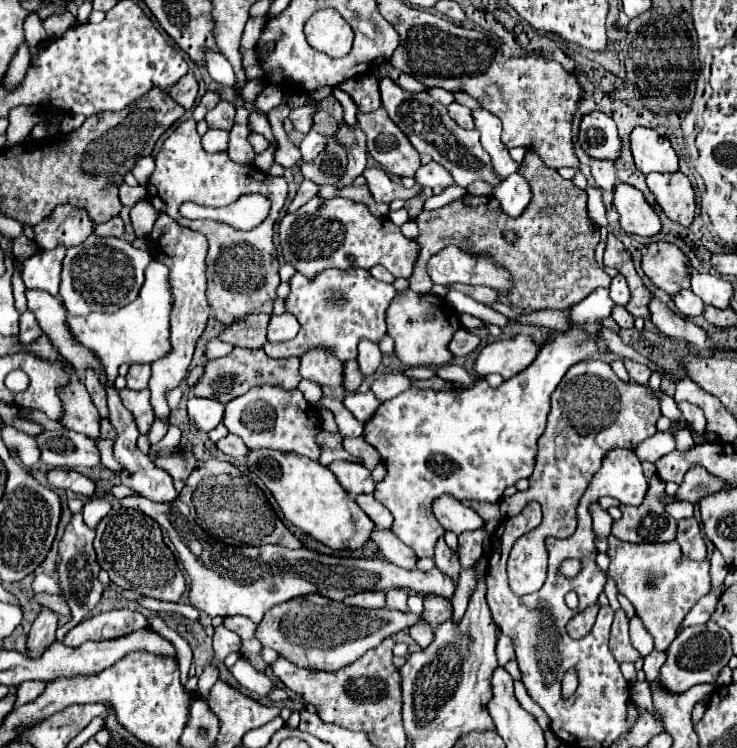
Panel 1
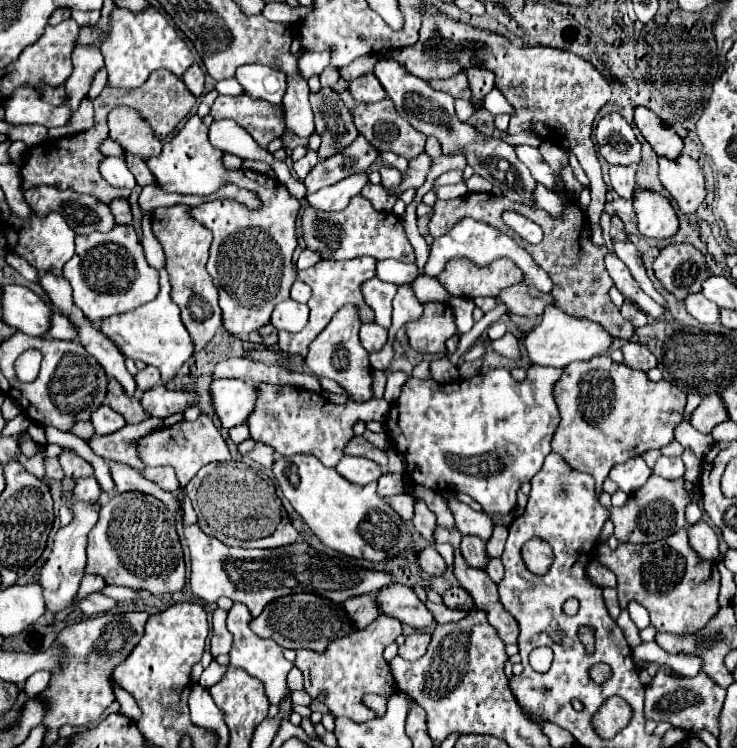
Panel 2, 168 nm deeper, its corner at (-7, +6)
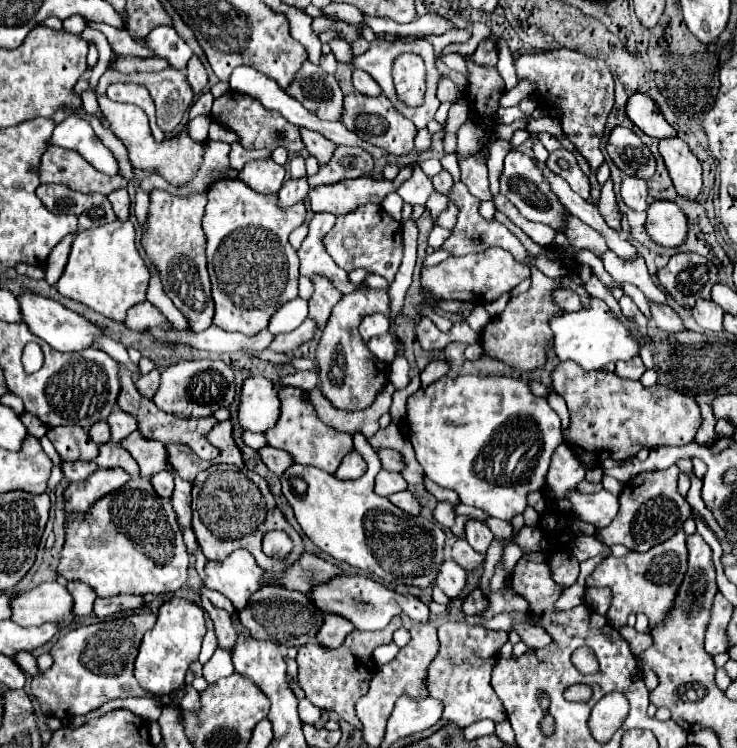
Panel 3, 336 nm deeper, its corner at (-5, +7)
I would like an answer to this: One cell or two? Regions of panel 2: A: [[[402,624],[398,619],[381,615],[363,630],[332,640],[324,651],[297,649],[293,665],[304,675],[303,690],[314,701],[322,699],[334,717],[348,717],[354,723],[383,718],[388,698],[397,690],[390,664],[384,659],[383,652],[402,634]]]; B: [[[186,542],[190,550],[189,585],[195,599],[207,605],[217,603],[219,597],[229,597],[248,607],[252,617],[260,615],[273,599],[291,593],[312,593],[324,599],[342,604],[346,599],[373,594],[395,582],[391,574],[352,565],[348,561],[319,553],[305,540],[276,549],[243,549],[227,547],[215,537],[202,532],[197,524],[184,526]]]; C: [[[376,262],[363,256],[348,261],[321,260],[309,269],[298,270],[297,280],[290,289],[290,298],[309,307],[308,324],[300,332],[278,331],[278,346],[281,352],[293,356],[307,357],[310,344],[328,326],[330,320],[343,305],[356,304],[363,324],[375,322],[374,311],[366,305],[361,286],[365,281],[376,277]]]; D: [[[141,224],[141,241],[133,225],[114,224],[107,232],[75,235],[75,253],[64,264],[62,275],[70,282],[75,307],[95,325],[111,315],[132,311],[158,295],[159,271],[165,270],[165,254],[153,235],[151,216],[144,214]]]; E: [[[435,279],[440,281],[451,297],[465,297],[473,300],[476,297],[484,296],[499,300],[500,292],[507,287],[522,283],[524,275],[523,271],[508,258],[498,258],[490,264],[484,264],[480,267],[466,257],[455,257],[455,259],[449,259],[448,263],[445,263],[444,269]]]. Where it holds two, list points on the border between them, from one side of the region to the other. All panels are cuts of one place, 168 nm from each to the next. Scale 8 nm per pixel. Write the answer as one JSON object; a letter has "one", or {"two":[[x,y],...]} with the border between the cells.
{"A":{"two":[[387,698],[382,694],[367,693],[361,699],[375,717]]},"B":"one","C":{"two":[[297,280],[302,280],[310,288],[310,296],[307,303]]},"D":{"two":[[141,241],[140,244],[145,259],[158,272]]},"E":"one"}

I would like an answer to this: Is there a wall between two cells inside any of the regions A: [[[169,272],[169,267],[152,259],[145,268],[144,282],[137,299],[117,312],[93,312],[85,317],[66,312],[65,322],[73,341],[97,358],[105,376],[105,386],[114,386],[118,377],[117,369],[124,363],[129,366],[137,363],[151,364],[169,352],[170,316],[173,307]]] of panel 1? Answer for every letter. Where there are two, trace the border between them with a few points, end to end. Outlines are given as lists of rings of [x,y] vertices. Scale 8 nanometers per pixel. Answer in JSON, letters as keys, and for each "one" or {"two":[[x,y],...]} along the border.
{"A":"one"}

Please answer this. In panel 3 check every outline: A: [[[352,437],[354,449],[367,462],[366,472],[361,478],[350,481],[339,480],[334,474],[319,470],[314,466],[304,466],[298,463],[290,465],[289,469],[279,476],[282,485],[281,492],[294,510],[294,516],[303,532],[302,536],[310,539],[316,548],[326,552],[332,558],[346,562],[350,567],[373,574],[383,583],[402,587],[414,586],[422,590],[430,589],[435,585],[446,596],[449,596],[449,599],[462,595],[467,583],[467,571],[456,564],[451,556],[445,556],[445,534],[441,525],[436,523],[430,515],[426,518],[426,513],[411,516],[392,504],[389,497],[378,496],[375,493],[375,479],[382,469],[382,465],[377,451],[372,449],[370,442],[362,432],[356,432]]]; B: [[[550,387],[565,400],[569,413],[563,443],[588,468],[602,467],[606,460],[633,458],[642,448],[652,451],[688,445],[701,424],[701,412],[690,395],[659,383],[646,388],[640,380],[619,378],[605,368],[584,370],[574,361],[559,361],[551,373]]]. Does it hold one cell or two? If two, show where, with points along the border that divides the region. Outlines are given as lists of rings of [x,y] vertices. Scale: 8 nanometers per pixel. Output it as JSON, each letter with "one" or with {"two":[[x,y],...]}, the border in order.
{"A":{"two":[[445,556],[436,572],[435,584]]},"B":"one"}

